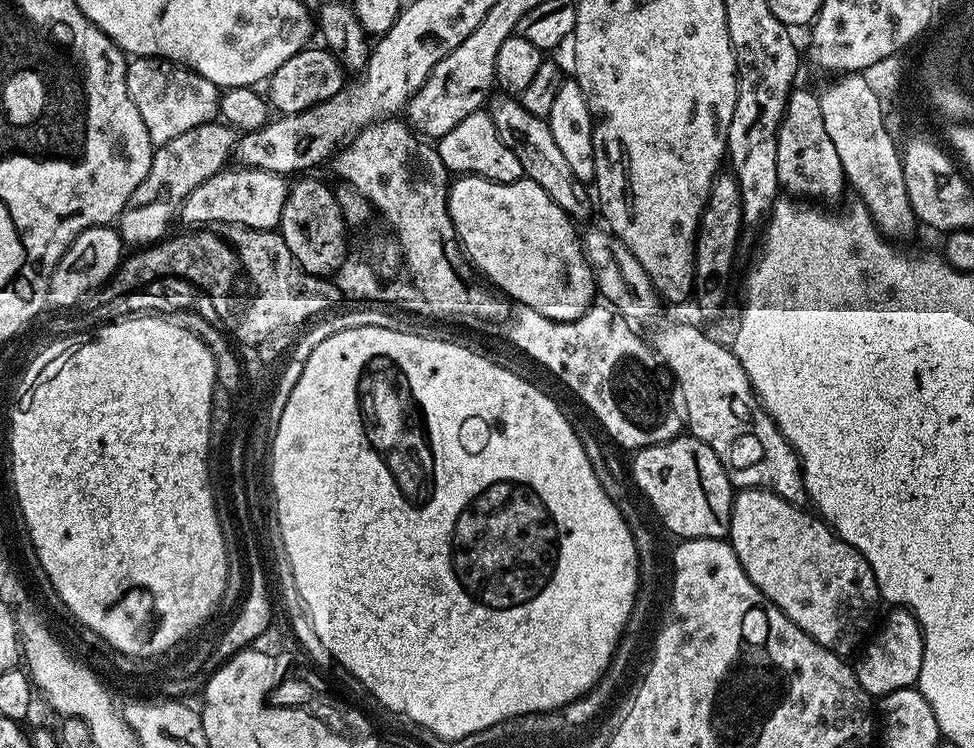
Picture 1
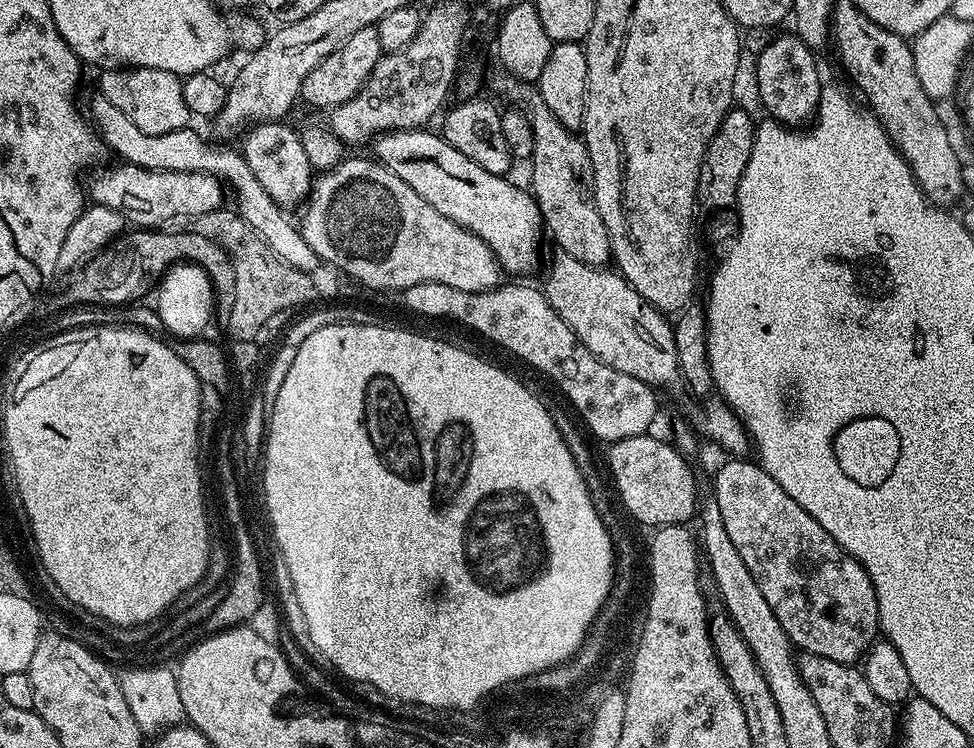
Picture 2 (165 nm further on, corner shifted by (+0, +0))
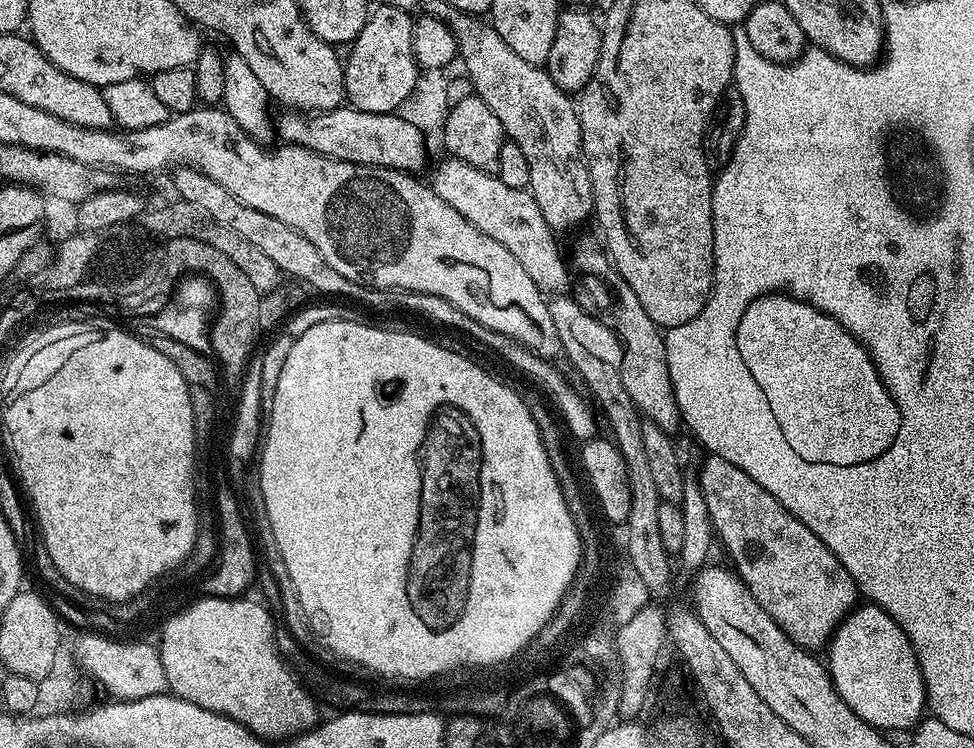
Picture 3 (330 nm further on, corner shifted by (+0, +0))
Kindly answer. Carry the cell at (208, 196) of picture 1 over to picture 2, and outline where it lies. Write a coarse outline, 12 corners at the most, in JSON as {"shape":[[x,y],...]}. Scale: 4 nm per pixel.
{"shape":[[133,164],[100,172],[92,204],[156,230],[210,214],[226,188],[201,172]]}

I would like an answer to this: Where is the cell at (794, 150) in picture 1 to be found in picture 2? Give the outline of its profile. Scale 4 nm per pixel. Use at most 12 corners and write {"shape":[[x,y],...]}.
{"shape":[[776,36],[756,60],[756,92],[789,129],[820,107],[817,53]]}

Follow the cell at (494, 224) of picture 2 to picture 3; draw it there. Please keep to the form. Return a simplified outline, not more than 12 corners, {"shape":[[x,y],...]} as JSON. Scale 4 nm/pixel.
{"shape":[[351,106],[286,110],[283,143],[419,173],[422,130]]}

